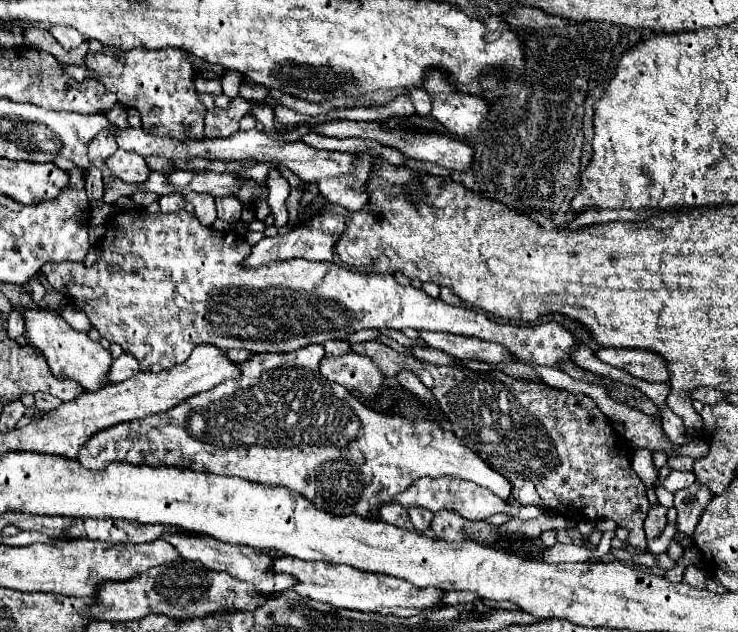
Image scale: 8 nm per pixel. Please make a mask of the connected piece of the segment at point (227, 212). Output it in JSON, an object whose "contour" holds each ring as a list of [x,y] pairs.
{"contour":[[[224,196],[224,198],[216,200],[216,214],[220,220],[224,220],[228,224],[236,224],[236,222],[240,222],[240,212],[242,212],[242,204],[238,202],[238,198]]]}

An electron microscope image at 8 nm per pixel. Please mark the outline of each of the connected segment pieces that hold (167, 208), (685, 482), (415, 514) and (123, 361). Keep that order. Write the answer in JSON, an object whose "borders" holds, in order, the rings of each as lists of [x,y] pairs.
{"borders":[[[[168,194],[168,196],[162,196],[160,200],[158,200],[158,204],[160,204],[160,212],[178,212],[178,210],[182,210],[184,206],[186,206],[186,200],[180,196],[180,194]]],[[[672,470],[672,472],[664,478],[662,486],[664,486],[668,492],[674,494],[674,492],[678,492],[678,490],[682,490],[682,488],[694,484],[694,482],[696,482],[696,476],[694,476],[692,472],[676,472],[676,470]]],[[[408,510],[408,514],[410,514],[410,520],[412,520],[412,524],[416,526],[418,532],[428,530],[430,528],[430,522],[434,518],[434,514],[428,512],[428,510]]],[[[122,354],[120,358],[116,358],[110,366],[110,372],[108,372],[108,380],[110,384],[116,384],[116,382],[124,382],[128,378],[132,378],[134,374],[140,372],[140,364],[134,362],[134,358],[130,354]]]]}

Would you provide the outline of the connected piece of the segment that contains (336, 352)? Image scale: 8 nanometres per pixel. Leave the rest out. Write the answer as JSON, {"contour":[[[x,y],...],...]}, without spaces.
{"contour":[[[332,340],[332,342],[324,342],[322,344],[324,350],[326,350],[326,356],[342,356],[342,354],[350,354],[350,346],[342,340]]]}

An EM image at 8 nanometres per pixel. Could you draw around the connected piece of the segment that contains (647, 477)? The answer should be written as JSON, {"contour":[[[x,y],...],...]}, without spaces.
{"contour":[[[636,448],[636,450],[634,450],[632,464],[634,464],[634,472],[636,472],[636,476],[642,480],[644,488],[646,488],[646,490],[656,488],[658,470],[656,470],[656,466],[654,466],[654,462],[652,462],[652,452],[650,452],[648,448]]]}

